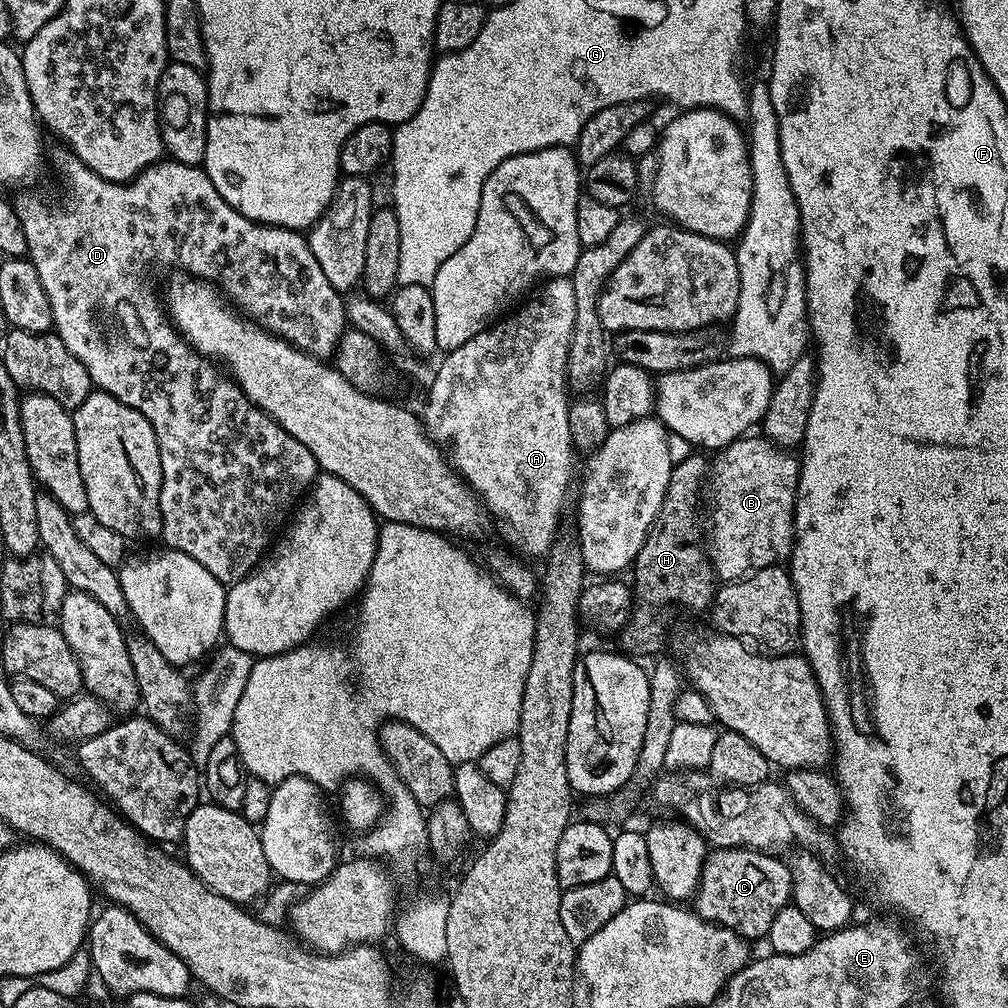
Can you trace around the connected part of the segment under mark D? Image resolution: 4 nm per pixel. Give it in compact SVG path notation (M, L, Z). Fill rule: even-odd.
M60 146L60 149L57 150L52 164L56 167L57 174L60 175L61 186L64 187L64 201L55 208L54 205L47 204L46 201L24 192L20 197L15 197L14 203L18 218L22 222L22 234L26 234L27 259L31 260L34 270L38 270L38 278L42 278L42 290L46 290L46 298L50 298L52 328L55 335L60 336L62 342L66 342L66 350L70 350L70 354L74 354L74 358L78 358L78 362L82 362L82 366L86 366L93 385L99 391L109 392L111 396L118 398L118 402L126 402L126 406L138 410L150 422L156 440L160 443L160 465L162 466L160 509L164 527L163 543L182 554L190 554L190 558L194 558L194 562L202 562L202 566L206 566L206 570L210 570L210 574L214 574L214 578L218 578L221 584L234 585L260 563L273 543L274 537L281 531L285 521L289 519L294 505L311 488L313 480L318 475L318 465L314 454L310 454L310 450L306 450L306 446L302 446L302 442L298 442L298 438L294 438L278 422L271 420L261 408L257 408L256 405L248 401L246 394L236 385L231 376L225 374L213 361L201 356L199 352L195 352L188 345L187 340L177 332L161 297L159 300L152 293L152 276L148 272L154 271L156 264L161 264L164 268L172 268L168 270L179 270L189 276L197 276L200 280L207 280L208 283L216 285L217 289L247 319L253 320L255 324L260 324L267 332L272 332L275 336L288 340L294 347L301 348L303 352L309 352L311 356L321 358L335 357L340 340L349 327L345 297L337 292L334 286L330 286L326 274L322 274L322 266L318 266L318 258L314 258L307 239L297 229L273 228L271 224L259 224L246 218L241 212L234 210L234 206L230 206L226 202L226 198L222 198L222 194L218 194L214 182L210 182L208 173L204 171L203 167L194 164L180 164L174 159L164 158L160 163L152 164L141 170L133 180L119 184L94 174L94 170L90 170L90 166L86 166L64 146Z

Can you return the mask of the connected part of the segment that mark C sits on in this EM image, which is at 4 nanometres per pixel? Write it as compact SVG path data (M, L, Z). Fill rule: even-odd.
M718 848L709 851L700 874L700 885L696 888L694 911L706 922L734 929L749 942L767 937L770 922L774 922L778 910L786 907L792 898L792 879L787 863L779 855L756 852L753 848Z

